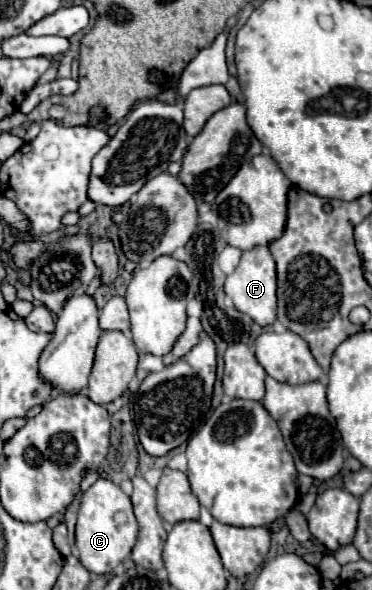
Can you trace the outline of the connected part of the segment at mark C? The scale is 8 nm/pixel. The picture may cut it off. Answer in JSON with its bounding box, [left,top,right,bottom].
[76,478,138,574]

